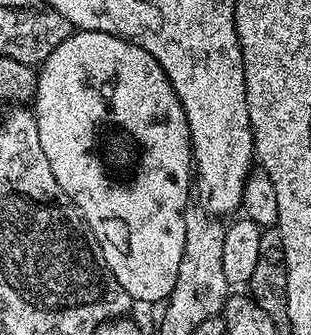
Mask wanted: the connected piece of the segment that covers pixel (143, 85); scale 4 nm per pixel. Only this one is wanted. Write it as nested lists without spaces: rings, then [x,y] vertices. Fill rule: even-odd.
[[[75,30],[72,31],[69,38],[65,38],[65,42],[61,42],[61,46],[57,46],[57,50],[53,50],[53,54],[49,54],[47,60],[43,61],[41,67],[38,69],[37,75],[39,81],[35,87],[35,95],[33,97],[33,111],[35,113],[35,121],[37,122],[37,130],[41,134],[41,150],[45,150],[45,158],[49,158],[49,170],[53,170],[53,178],[57,178],[57,186],[61,186],[61,190],[65,190],[65,194],[69,194],[69,198],[81,210],[81,214],[85,218],[89,230],[95,235],[95,240],[99,244],[101,254],[105,258],[105,262],[109,266],[113,278],[117,278],[117,282],[121,282],[121,286],[131,296],[132,301],[139,302],[139,300],[143,300],[142,303],[148,306],[154,300],[167,299],[167,297],[171,295],[173,286],[177,282],[177,269],[181,266],[181,254],[185,250],[185,218],[183,217],[183,213],[186,212],[189,207],[187,195],[192,195],[193,192],[193,157],[191,155],[191,135],[189,134],[187,119],[185,118],[185,110],[181,106],[181,102],[177,98],[177,94],[165,74],[165,70],[161,70],[157,58],[153,58],[153,54],[141,50],[141,46],[131,44],[128,40],[121,39],[120,36],[114,36],[108,32],[85,32]]]

